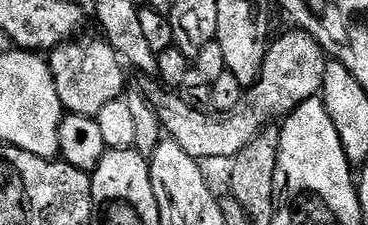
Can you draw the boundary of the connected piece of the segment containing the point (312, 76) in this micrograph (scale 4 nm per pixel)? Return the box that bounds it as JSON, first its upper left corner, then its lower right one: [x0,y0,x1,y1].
[141,27,329,162]

